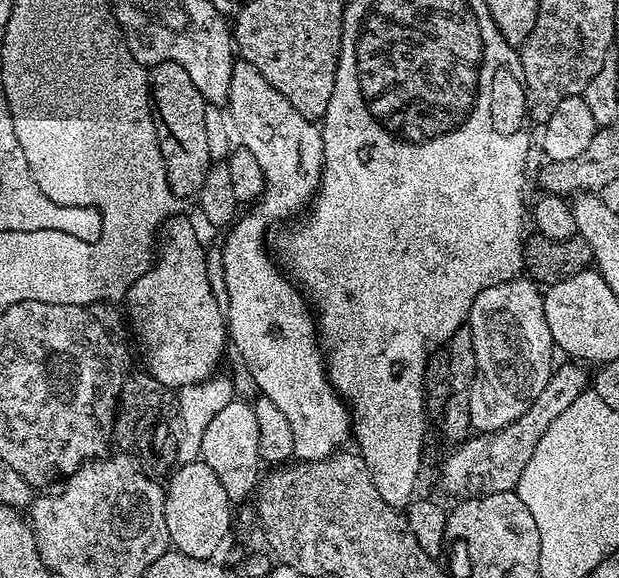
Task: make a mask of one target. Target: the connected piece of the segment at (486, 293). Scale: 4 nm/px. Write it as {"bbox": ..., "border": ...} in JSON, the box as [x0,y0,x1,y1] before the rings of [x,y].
{"bbox":[468,278,556,434],"border":[[[519,278],[516,280],[509,280],[508,282],[500,282],[494,286],[488,286],[476,298],[476,302],[472,302],[472,310],[470,311],[470,318],[468,327],[472,334],[472,346],[476,350],[476,378],[472,382],[468,393],[468,403],[470,405],[470,427],[478,434],[498,434],[501,430],[509,429],[512,422],[516,422],[516,418],[520,418],[520,414],[524,414],[528,410],[528,406],[532,406],[532,402],[540,394],[540,390],[544,390],[544,386],[548,382],[550,373],[555,367],[556,349],[554,347],[554,339],[548,330],[548,318],[544,314],[544,302],[542,301],[544,292],[535,281],[529,278]]]}

